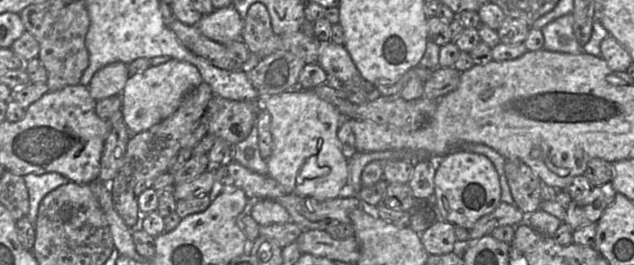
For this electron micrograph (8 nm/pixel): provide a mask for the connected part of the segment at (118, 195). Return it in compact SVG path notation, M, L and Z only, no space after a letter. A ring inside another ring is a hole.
M203 81L187 93L171 116L148 130L130 137L123 163L109 184L114 208L129 228L133 228L138 222L139 195L145 189L151 188L159 175L168 171L173 158L181 149L182 139L191 132L195 123L206 111L212 97L211 87Z

